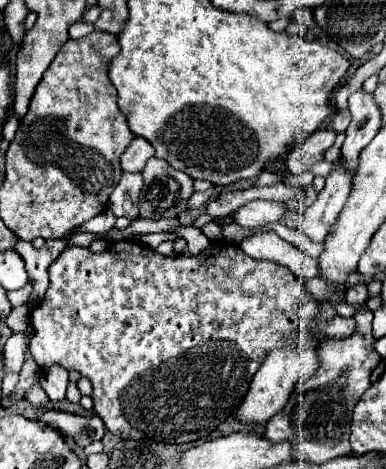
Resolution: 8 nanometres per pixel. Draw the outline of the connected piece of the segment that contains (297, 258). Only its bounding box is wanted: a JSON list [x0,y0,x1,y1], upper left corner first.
[239,231,321,279]

